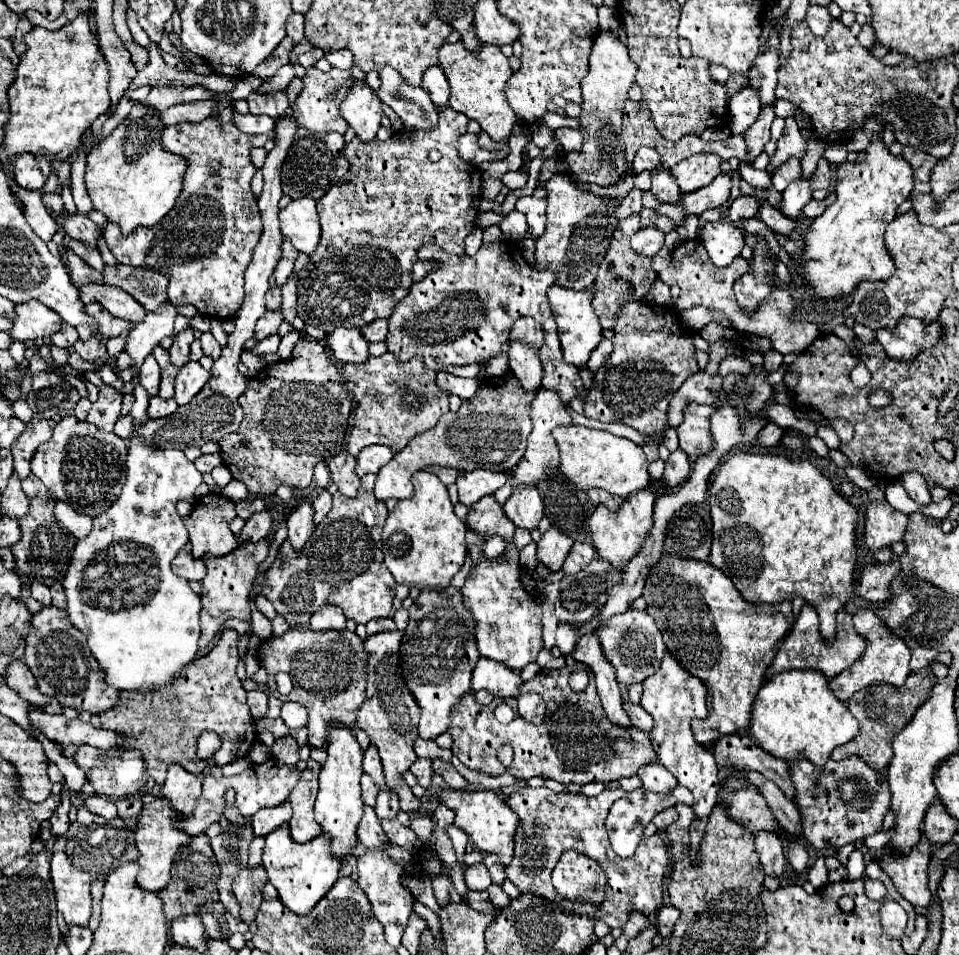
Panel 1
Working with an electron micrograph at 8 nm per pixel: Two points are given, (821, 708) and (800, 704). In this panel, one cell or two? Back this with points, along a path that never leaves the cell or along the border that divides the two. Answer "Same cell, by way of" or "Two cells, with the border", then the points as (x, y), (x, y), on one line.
Same cell, by way of (810, 705)

